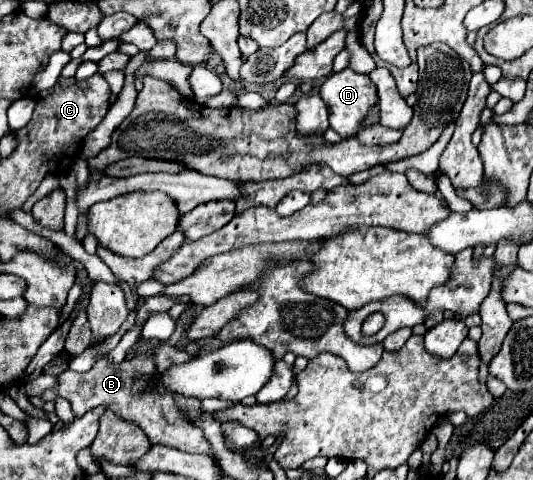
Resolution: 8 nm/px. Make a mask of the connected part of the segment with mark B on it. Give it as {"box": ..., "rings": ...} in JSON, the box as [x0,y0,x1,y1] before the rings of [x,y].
{"box":[42,338,212,454],"rings":[[[138,338],[138,350],[134,352],[132,358],[126,358],[120,364],[112,364],[108,360],[108,352],[96,358],[96,364],[84,372],[72,372],[66,370],[58,376],[58,384],[52,390],[46,390],[42,394],[42,398],[46,402],[54,400],[56,396],[66,398],[72,404],[72,410],[76,416],[86,414],[90,408],[94,406],[106,406],[110,410],[114,410],[116,414],[120,414],[124,420],[132,420],[136,422],[144,434],[148,436],[148,440],[152,444],[166,444],[184,452],[196,452],[196,454],[212,454],[208,440],[204,438],[202,430],[190,422],[184,422],[184,418],[180,418],[180,414],[176,414],[176,406],[172,402],[172,394],[168,390],[164,390],[160,384],[150,386],[148,390],[140,390],[134,392],[134,384],[138,378],[148,378],[148,380],[156,380],[158,370],[152,358],[152,352],[156,350],[156,344],[160,344],[160,340],[146,340],[146,338]]]}

